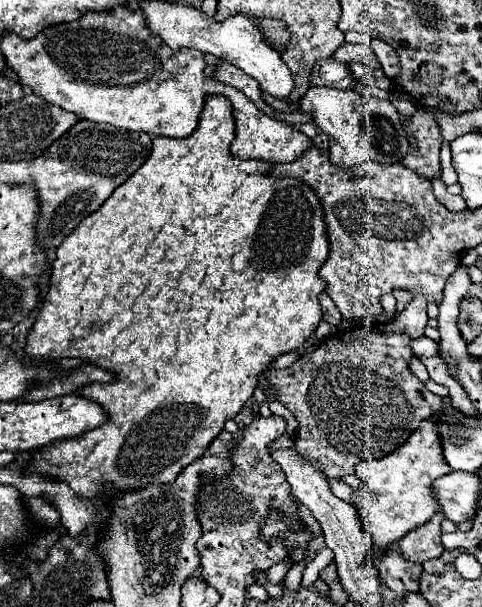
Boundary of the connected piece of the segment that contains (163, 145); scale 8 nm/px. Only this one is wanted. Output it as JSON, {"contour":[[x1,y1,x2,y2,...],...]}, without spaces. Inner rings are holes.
{"contour":[[208,95,208,97,206,97,206,103,204,103,202,117,200,117,200,123,198,123,198,127,194,129,194,133,192,133,190,137,184,137,184,139,154,137,154,139,152,139,152,155,146,159,144,167,140,167,140,171,136,171,136,175,132,175,132,179,128,179,128,183,124,183,124,187,118,187,118,189,110,195,110,199,106,199,106,203,104,203,98,211,94,211,92,215,88,215,88,219,84,219,84,221,82,221,82,223,68,235,68,239,64,239,64,243,56,249,56,259,54,259,54,263,52,263,50,289,48,289,48,295,46,295,46,299,44,299,42,309,38,311,38,317,36,317,36,321,34,321,34,327,32,327,32,331,30,331,28,339,26,339,26,347,24,347,24,351,26,351,28,355,36,355,36,357,52,357,52,359,58,359,58,357,80,357,80,359,84,359,84,361,92,361,92,363,96,363,98,367,102,367,102,369,106,369,106,371,116,373,116,381,114,381,114,383,92,383,92,385,88,385,88,387,84,387,84,389,78,391,80,395,84,395,84,397,88,397,88,399,96,399,96,401,108,411,110,419,108,419,104,425,100,425,100,427,96,427,96,429,92,429,92,431,86,431,82,437,64,439,64,441,52,443,50,447,44,447,44,449,40,451,40,455,34,457,34,463,32,463,32,467,34,467,36,471,46,473,46,475,56,477,56,479,64,479,64,481,76,491,76,495,92,497,92,499,100,501,100,497,106,497,106,495,100,495,100,491,128,491,128,487,134,489,134,487,142,487,142,485,152,483,152,481,156,481,156,483,170,483,170,481,174,481,176,475,178,475,186,465,190,465,190,463,196,461,200,455,204,455,204,451,208,449,208,445,212,443,212,439,224,429,226,419,232,419,232,417,240,411,240,407,252,397,252,393,254,393,254,389,256,389,256,385,258,385,258,373,262,373,262,371,266,369,266,365,268,365,274,357,278,357,280,353,294,351,298,345,302,345,302,343,316,331,316,327,318,327,318,323,320,323,320,319,322,319,322,315,320,315,320,305,318,305,318,295,326,289,326,283,324,283,324,279,320,279,318,271,320,271,320,267,324,265,324,259,328,257,328,231,324,231,324,211,320,211,320,199,316,199,316,191,312,191,312,189,310,189,304,181,300,181,300,179,292,179,292,177,280,177,280,179,276,179,274,175,268,175,268,171,272,171,274,163,264,163,262,159,240,159,240,157,230,155,230,143,232,143,232,139,234,139,234,117,232,117,232,105,230,105,228,97,224,97,224,95],[100,483,108,483,108,489,102,489]]}

